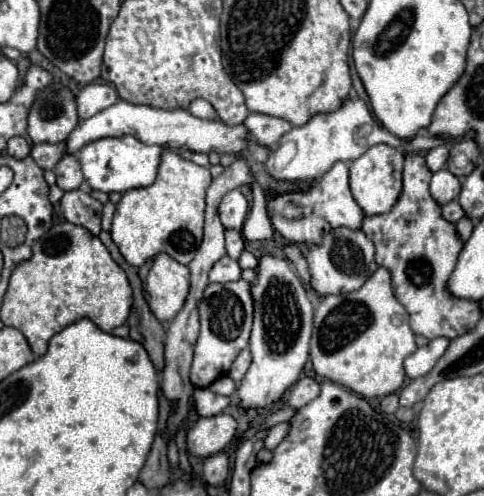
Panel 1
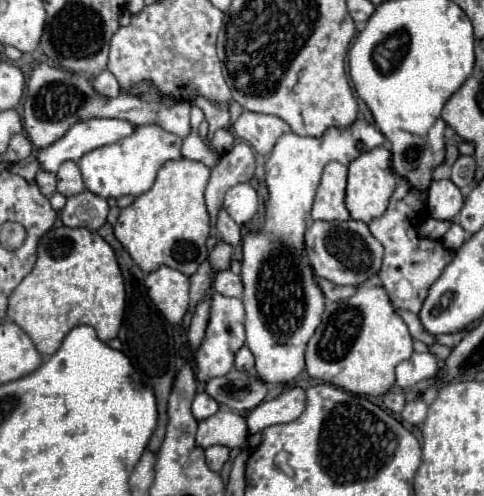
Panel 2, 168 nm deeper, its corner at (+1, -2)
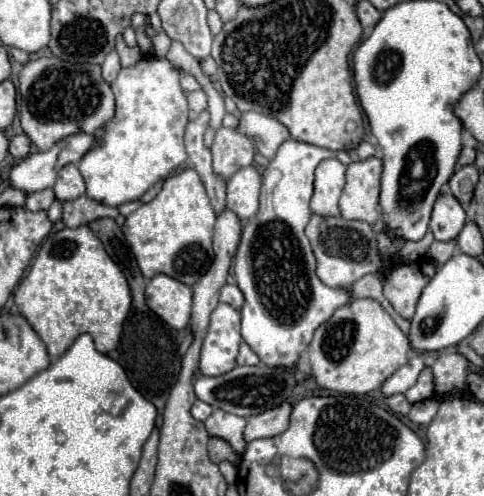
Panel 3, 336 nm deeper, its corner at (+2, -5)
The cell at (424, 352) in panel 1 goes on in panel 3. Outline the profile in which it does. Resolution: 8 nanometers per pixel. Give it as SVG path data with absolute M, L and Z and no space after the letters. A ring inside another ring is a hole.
M415 354L409 358L409 362L405 366L401 366L383 386L381 386L381 392L385 396L391 396L391 394L397 394L397 392L407 392L419 378L421 370L425 368L425 360L423 356Z

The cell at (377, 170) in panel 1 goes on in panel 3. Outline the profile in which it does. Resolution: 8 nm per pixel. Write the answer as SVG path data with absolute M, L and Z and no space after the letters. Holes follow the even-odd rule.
M375 156L347 166L347 184L339 198L339 210L345 220L363 220L369 224L381 220L379 178L381 160Z

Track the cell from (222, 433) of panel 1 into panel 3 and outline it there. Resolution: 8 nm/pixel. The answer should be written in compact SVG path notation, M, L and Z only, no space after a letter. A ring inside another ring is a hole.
M215 410L207 420L205 420L205 428L209 432L209 436L213 438L223 438L231 444L231 448L237 454L245 452L245 438L243 438L243 430L245 430L247 420L223 410Z

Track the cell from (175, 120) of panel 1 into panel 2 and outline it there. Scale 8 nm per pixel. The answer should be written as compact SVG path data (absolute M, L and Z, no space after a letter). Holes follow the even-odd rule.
M88 119L72 125L64 137L44 147L36 161L42 171L56 173L62 161L80 161L84 153L118 143L134 131L134 125L122 119Z

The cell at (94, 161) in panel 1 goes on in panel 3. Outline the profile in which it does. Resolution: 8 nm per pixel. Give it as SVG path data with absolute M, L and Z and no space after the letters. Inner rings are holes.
M145 56L129 68L121 68L113 82L117 100L115 118L105 126L101 142L79 162L87 184L87 196L109 206L141 198L153 184L185 164L183 130L187 126L187 94L179 84L179 70L167 60Z

